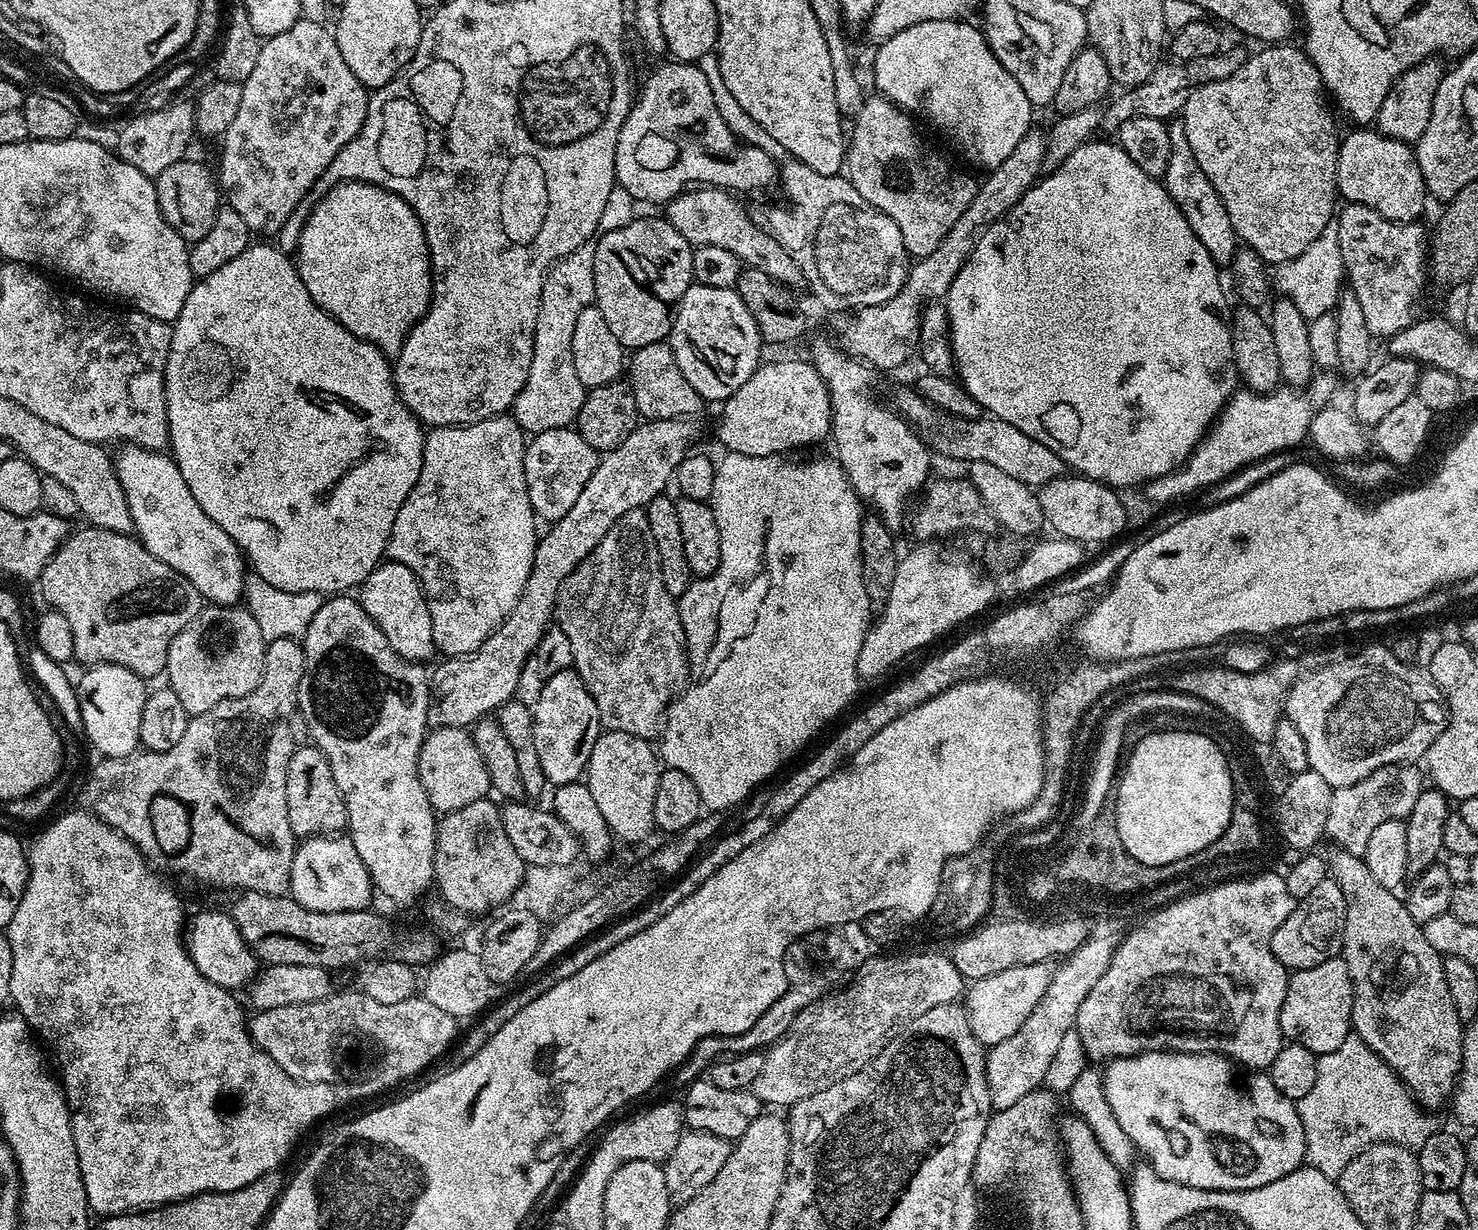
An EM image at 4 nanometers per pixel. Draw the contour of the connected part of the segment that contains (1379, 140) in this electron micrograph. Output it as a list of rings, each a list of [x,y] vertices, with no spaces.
[[[1360,126],[1340,142],[1336,163],[1336,190],[1349,204],[1370,206],[1382,218],[1399,224],[1410,224],[1421,219],[1424,203],[1430,200],[1424,185],[1422,170],[1416,161],[1413,145],[1403,144],[1368,126]]]

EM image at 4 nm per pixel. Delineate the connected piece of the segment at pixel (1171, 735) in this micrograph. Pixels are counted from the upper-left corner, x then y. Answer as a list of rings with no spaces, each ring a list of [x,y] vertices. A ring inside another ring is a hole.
[[[1152,732],[1144,736],[1137,743],[1131,745],[1131,751],[1136,756],[1129,754],[1122,771],[1118,776],[1118,811],[1120,811],[1120,833],[1122,839],[1128,843],[1128,848],[1136,852],[1134,858],[1146,866],[1166,866],[1170,862],[1178,862],[1178,858],[1190,858],[1190,854],[1198,854],[1199,848],[1204,848],[1220,828],[1224,828],[1224,820],[1228,820],[1228,779],[1234,776],[1234,769],[1228,765],[1224,752],[1204,732]]]

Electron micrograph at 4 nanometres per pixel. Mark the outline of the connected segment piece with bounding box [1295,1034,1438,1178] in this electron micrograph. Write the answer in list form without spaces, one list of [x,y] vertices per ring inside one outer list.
[[[1349,1034],[1346,1042],[1342,1042],[1342,1046],[1338,1046],[1338,1050],[1330,1050],[1330,1054],[1322,1054],[1316,1057],[1318,1062],[1318,1079],[1314,1081],[1314,1086],[1310,1090],[1310,1094],[1306,1094],[1306,1098],[1295,1101],[1296,1109],[1298,1110],[1298,1118],[1302,1122],[1302,1130],[1306,1138],[1306,1150],[1304,1151],[1304,1159],[1307,1167],[1314,1170],[1322,1170],[1322,1174],[1339,1178],[1342,1170],[1346,1170],[1346,1166],[1350,1166],[1350,1162],[1362,1150],[1366,1150],[1372,1144],[1397,1144],[1403,1148],[1411,1148],[1418,1150],[1422,1146],[1426,1146],[1426,1138],[1430,1138],[1430,1134],[1438,1131],[1435,1115],[1429,1114],[1417,1101],[1414,1099],[1408,1088],[1400,1081],[1398,1074],[1388,1065],[1385,1060],[1378,1058],[1378,1054],[1374,1054],[1374,1050],[1370,1050],[1370,1046],[1366,1046],[1366,1042],[1362,1042],[1360,1037],[1355,1034]]]

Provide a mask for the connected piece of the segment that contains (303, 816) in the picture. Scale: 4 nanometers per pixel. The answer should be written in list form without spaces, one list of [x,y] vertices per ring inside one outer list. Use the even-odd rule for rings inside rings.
[[[300,746],[293,751],[286,770],[286,810],[292,833],[298,838],[331,836],[345,831],[348,815],[344,799],[338,790],[338,782],[334,782],[330,762],[320,748]]]

